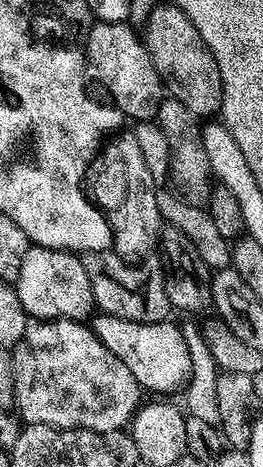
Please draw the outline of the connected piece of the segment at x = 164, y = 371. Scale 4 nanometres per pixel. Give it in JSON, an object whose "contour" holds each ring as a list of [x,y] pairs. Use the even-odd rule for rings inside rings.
{"contour":[[[101,313],[92,318],[91,328],[113,355],[127,363],[127,368],[131,370],[131,375],[135,375],[142,390],[149,392],[150,389],[153,395],[169,395],[165,393],[180,394],[186,388],[192,371],[191,355],[181,334],[181,326],[177,323],[172,325],[171,322],[166,319],[155,323],[139,323]]]}

